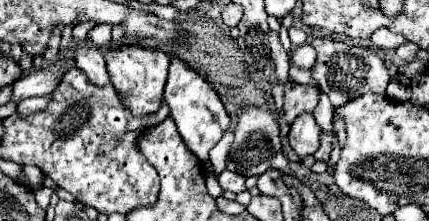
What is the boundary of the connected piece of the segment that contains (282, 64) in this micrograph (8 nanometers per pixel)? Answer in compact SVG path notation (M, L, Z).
M269 31L269 45L271 45L271 59L275 63L275 77L285 83L289 79L289 57L279 41L279 35L275 31Z

